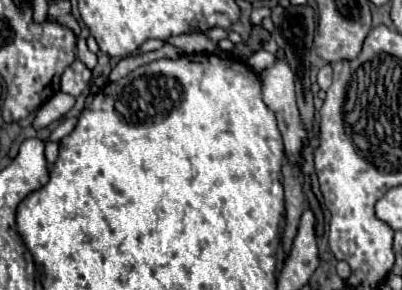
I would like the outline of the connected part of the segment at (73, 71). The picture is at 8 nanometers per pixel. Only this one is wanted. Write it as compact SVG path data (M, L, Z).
M75 60L63 72L60 81L60 91L71 94L73 98L77 98L83 88L87 86L91 78L91 70L87 68L81 61Z

